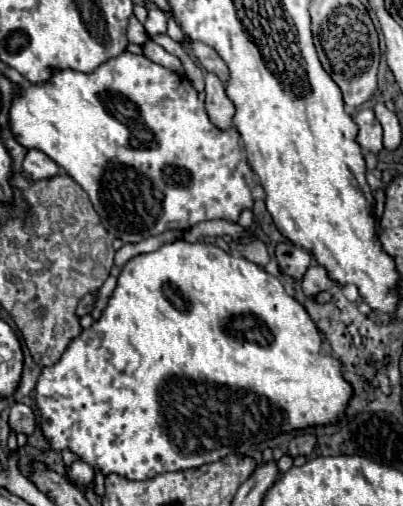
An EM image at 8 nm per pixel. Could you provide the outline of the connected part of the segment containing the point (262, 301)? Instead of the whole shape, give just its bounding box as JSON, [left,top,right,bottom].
[36,240,354,480]

